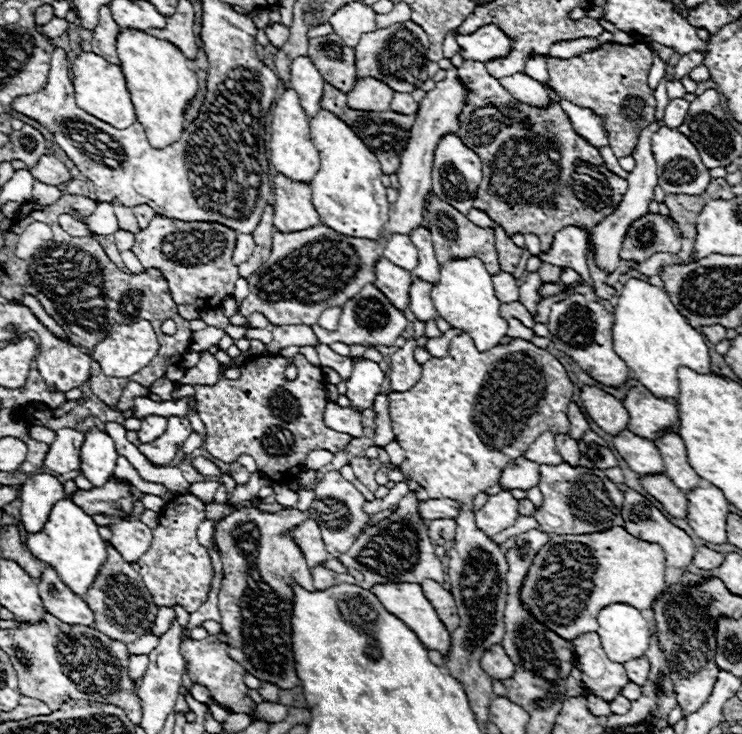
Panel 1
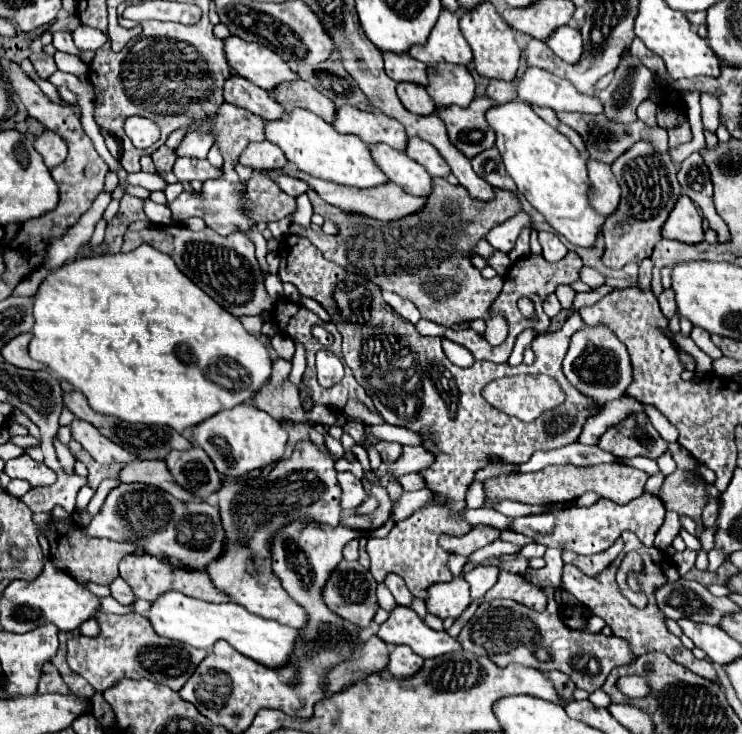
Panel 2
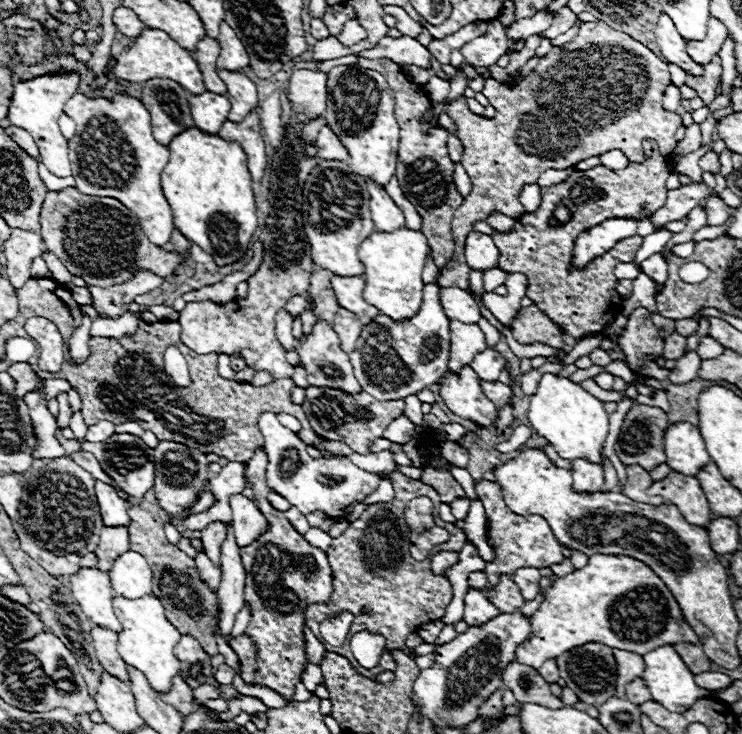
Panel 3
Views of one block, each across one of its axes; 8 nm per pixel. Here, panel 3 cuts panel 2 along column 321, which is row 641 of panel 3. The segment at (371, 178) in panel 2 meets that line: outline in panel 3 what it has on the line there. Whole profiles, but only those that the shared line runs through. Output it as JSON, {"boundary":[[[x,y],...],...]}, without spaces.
{"boundary":[[[146,594],[144,598],[136,598],[136,600],[130,600],[124,596],[114,596],[112,606],[122,624],[122,632],[118,634],[118,638],[120,638],[118,650],[120,650],[120,656],[124,658],[124,662],[134,666],[136,670],[140,670],[148,678],[148,682],[154,690],[158,690],[158,692],[170,690],[172,676],[176,676],[180,672],[180,662],[174,656],[174,646],[180,640],[180,632],[166,618],[160,600],[154,594]]]}

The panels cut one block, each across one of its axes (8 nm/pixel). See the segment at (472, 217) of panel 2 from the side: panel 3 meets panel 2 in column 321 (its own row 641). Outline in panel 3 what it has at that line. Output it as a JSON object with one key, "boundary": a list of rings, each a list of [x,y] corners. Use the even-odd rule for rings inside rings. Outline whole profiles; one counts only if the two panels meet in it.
{"boundary":[[[152,490],[134,506],[130,506],[130,518],[132,524],[128,526],[130,530],[130,548],[144,554],[146,562],[152,568],[152,592],[160,598],[168,620],[180,630],[180,634],[192,634],[202,646],[204,652],[210,656],[216,656],[218,646],[212,634],[212,624],[218,624],[218,598],[214,592],[210,592],[198,578],[194,560],[188,558],[184,552],[180,552],[176,546],[168,544],[164,536],[164,522],[160,518],[160,508],[156,502],[156,496]],[[242,634],[242,636],[240,636],[240,646],[238,646],[238,648],[240,648],[238,658],[240,658],[242,678],[244,678],[244,682],[252,684],[252,682],[254,682],[254,670],[256,670],[256,648],[254,648],[250,636]]]}

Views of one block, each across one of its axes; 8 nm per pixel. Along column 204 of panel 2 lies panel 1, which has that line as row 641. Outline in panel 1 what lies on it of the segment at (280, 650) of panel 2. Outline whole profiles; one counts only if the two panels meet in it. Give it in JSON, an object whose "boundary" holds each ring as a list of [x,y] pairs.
{"boundary":[[[612,604],[598,614],[598,636],[612,662],[628,662],[644,656],[650,644],[650,626],[640,610],[628,604]]]}

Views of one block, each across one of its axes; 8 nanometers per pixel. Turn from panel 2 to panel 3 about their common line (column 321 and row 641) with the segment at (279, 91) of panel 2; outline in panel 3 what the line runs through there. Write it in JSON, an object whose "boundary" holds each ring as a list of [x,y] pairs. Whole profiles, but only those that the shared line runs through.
{"boundary":[[[92,626],[92,642],[94,642],[94,650],[96,650],[96,658],[98,662],[116,678],[120,678],[122,682],[128,682],[128,672],[126,672],[126,662],[120,658],[118,650],[116,650],[116,642],[118,642],[118,634],[102,628],[102,626]]]}

